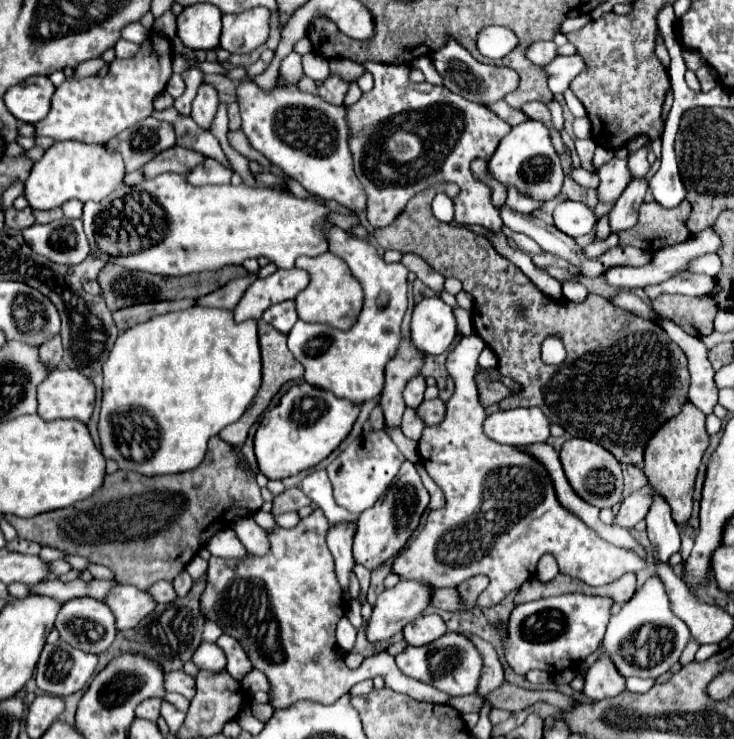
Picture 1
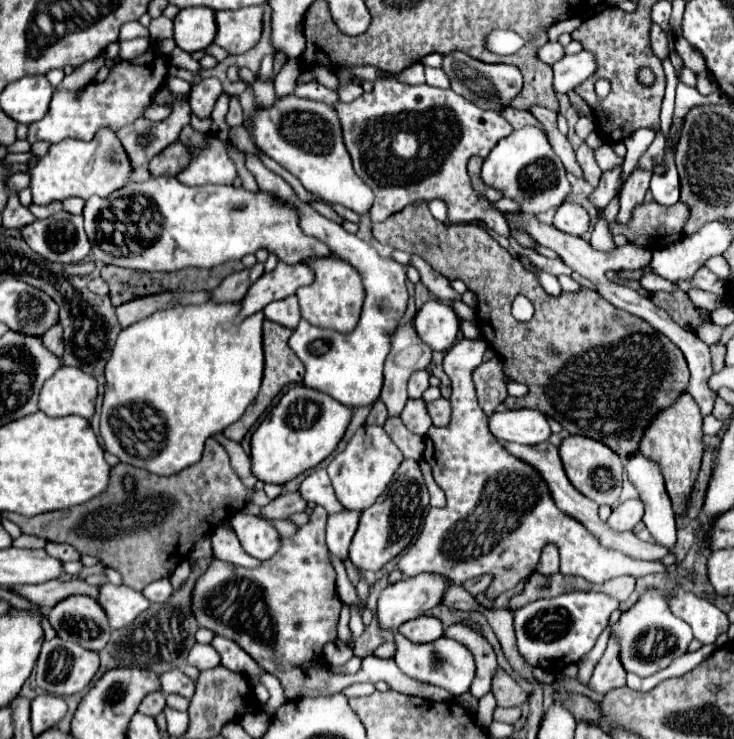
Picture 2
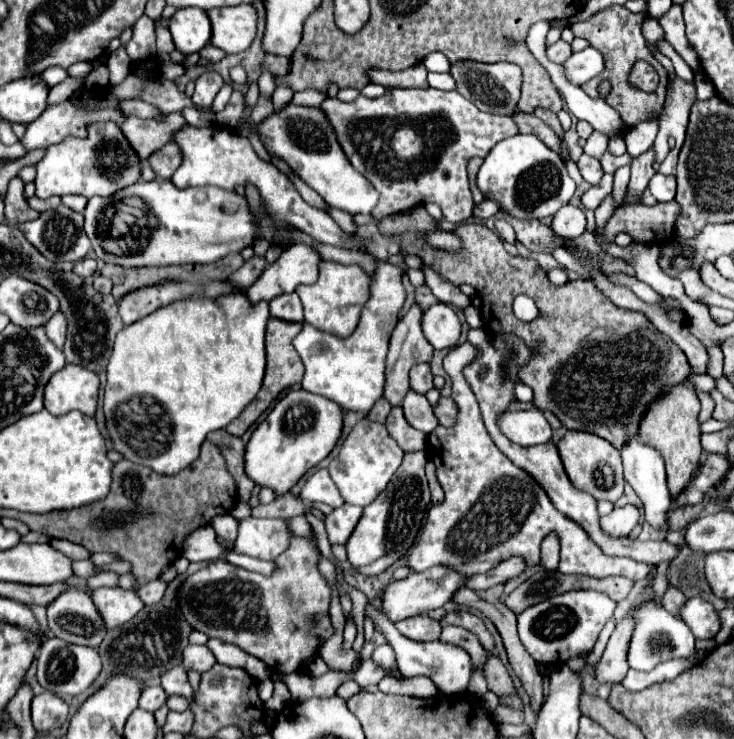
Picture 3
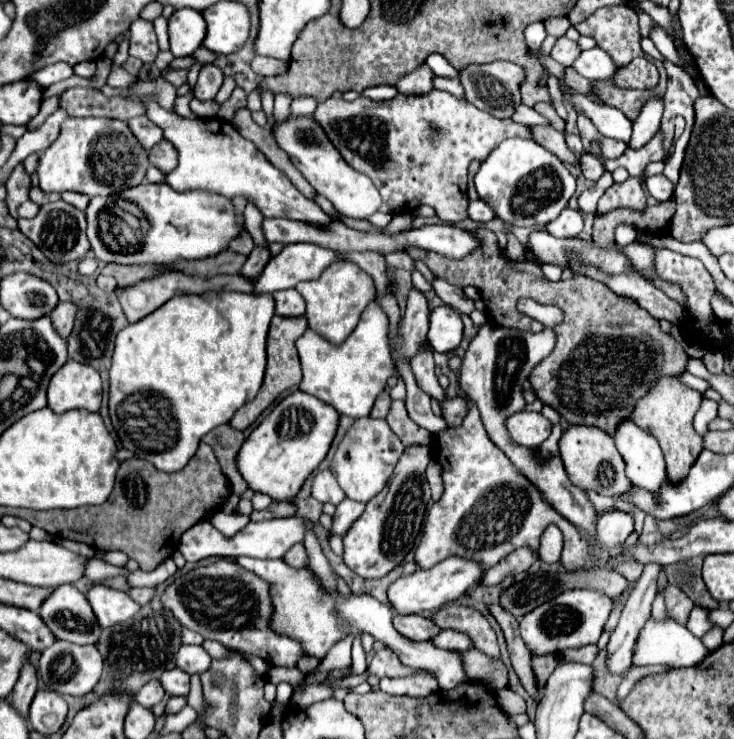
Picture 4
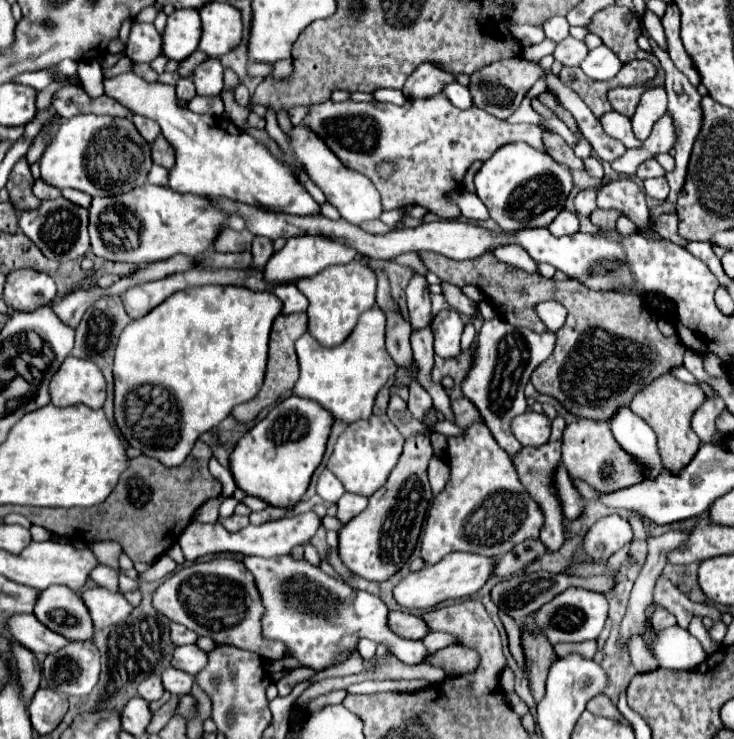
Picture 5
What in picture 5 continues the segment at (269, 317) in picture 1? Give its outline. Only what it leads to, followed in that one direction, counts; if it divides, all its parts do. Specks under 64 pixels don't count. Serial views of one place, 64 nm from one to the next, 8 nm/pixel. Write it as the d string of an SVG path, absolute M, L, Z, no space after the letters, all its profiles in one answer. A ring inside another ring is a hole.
M294 284L276 286L272 292L282 300L282 314L306 312L306 308L308 308L308 300L306 300L306 296L304 296Z

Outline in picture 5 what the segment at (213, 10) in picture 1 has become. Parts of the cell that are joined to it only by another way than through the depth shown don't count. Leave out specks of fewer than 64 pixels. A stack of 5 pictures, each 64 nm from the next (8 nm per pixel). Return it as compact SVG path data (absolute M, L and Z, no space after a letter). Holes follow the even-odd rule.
M194 8L174 10L162 38L162 52L172 60L186 60L200 42L200 14Z

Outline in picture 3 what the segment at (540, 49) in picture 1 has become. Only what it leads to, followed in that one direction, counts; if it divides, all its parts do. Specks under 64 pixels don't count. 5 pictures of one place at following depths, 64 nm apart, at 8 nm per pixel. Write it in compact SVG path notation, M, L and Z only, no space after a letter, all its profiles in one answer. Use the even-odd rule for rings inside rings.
M558 40L556 44L552 44L552 46L546 48L546 56L548 56L548 60L552 60L552 62L556 62L556 64L562 64L564 60L568 60L570 54L572 54L570 44L564 42L564 40Z

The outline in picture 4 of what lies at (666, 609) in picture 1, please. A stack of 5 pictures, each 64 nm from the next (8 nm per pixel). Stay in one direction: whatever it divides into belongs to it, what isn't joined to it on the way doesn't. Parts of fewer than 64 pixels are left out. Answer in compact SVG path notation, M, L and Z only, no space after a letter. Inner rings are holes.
M650 616L646 620L644 628L640 630L638 640L636 640L636 648L634 648L634 656L632 656L632 666L668 664L672 668L684 668L684 666L696 666L696 664L700 664L700 660L704 660L706 654L708 654L708 650L704 648L704 644L700 642L700 638L696 638L686 626L678 624L670 616L664 618L664 620L654 620Z

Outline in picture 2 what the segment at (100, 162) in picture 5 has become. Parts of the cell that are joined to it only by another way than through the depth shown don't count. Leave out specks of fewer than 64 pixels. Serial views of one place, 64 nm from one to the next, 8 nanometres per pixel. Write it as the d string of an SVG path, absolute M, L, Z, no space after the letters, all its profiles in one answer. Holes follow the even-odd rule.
M102 128L92 142L68 138L64 142L52 144L48 152L30 170L32 202L38 206L46 206L56 200L62 202L64 198L72 196L78 196L82 200L88 200L90 196L108 198L114 190L126 184L130 172L132 172L130 160L112 130Z

